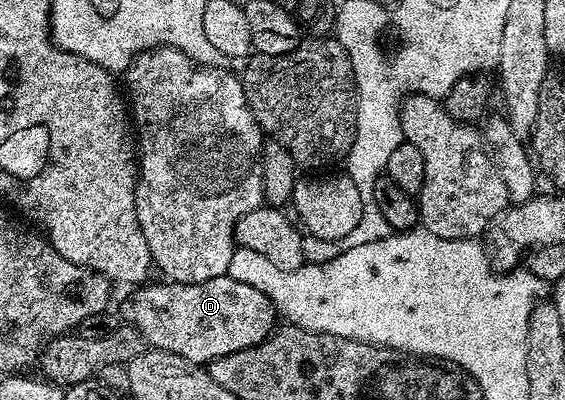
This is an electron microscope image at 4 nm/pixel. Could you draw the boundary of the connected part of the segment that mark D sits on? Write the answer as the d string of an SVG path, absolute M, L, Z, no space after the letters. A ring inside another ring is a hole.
M218 276L196 284L151 283L144 283L132 291L135 293L127 300L126 323L141 330L152 349L172 352L194 364L206 366L225 354L251 348L270 336L277 327L277 313L271 299L261 294L261 290L253 290L253 286L245 286L245 282L237 282L232 276Z

